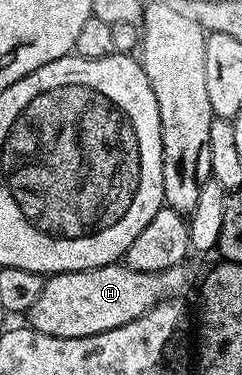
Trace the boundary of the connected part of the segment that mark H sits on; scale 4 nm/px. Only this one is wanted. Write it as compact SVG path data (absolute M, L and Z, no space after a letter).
M124 264L72 270L46 277L39 300L31 304L28 325L47 336L78 338L95 336L111 328L131 324L143 312L155 308L163 299L181 296L189 286L189 274L184 265L167 268L163 272L135 272Z

